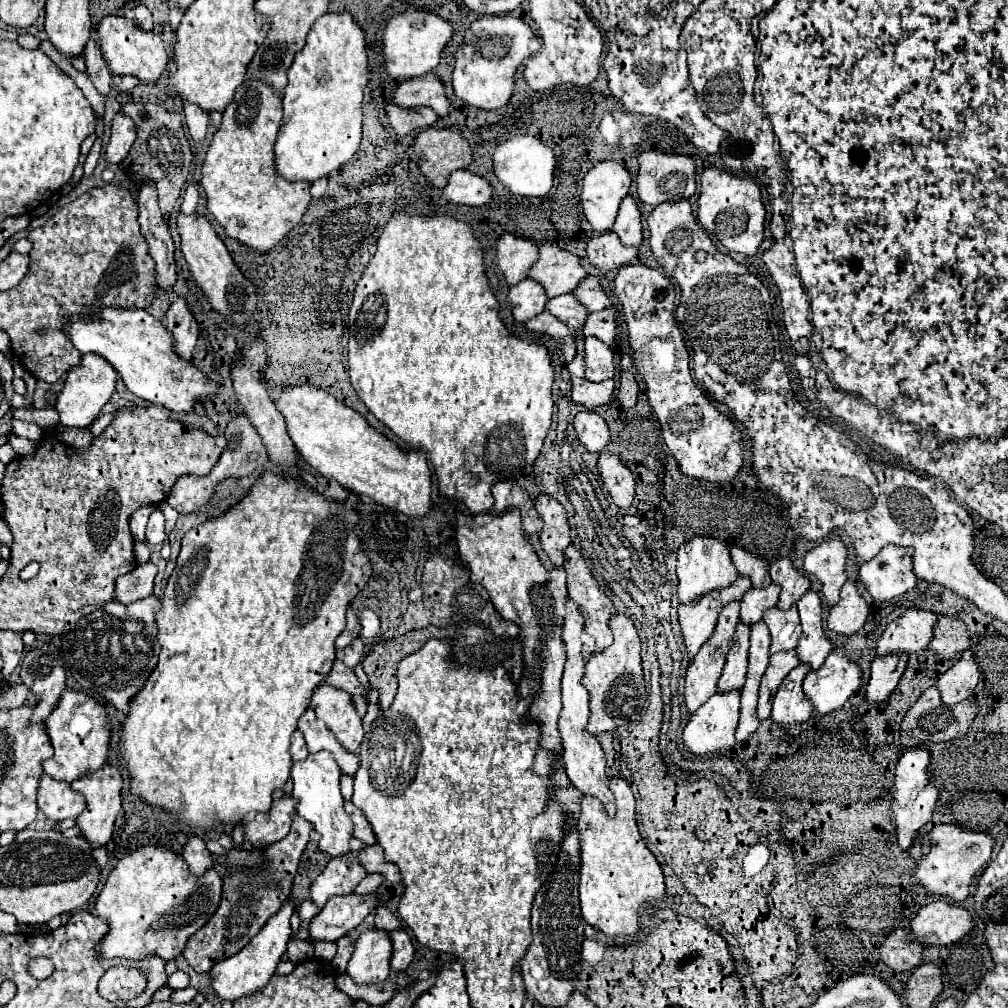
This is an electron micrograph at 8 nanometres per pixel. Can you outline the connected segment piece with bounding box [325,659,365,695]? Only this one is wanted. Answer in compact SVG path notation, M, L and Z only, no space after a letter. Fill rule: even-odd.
M335 659L331 673L325 677L325 683L333 685L333 687L337 687L337 689L343 689L343 691L347 691L347 693L351 693L351 695L355 695L355 693L365 695L365 691L363 691L363 687L361 687L359 679L355 677L353 669L345 667L341 659Z

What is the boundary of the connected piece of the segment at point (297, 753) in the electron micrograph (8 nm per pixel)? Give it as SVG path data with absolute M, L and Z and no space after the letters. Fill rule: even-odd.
M297 729L293 735L291 735L291 757L293 761L301 761L309 755L307 751L307 743L305 743L305 737L301 735L301 731Z

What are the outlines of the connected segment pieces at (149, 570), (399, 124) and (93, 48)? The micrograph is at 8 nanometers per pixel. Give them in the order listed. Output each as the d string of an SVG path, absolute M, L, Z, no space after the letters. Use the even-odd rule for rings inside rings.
M145 563L145 565L137 565L133 571L117 577L113 601L129 605L133 601L149 597L153 593L155 575L157 575L157 567L153 563Z
M393 103L385 105L385 115L389 121L389 127L399 135L409 135L409 133L417 133L423 131L427 127L431 127L439 117L435 115L433 109L429 107L419 107L419 109L403 109L397 107Z
M89 39L89 43L85 45L85 67L87 67L87 75L91 79L91 83L95 85L95 89L103 95L109 97L111 93L111 71L105 65L105 59L101 55L101 51L97 51L97 45L93 39Z

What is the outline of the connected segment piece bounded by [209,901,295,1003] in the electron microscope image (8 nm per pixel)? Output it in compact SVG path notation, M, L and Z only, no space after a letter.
M289 901L283 903L283 907L279 909L277 915L273 915L265 927L233 957L225 959L225 961L219 961L209 977L209 985L211 985L211 991L215 995L215 999L219 1001L231 1001L235 1003L237 999L243 999L247 995L255 995L257 991L261 991L261 987L265 987L265 983L271 979L271 975L275 973L275 967L277 963L281 961L281 955L285 953L287 949L287 941L291 937L291 927L289 927L289 917L293 913L295 905L291 905Z

